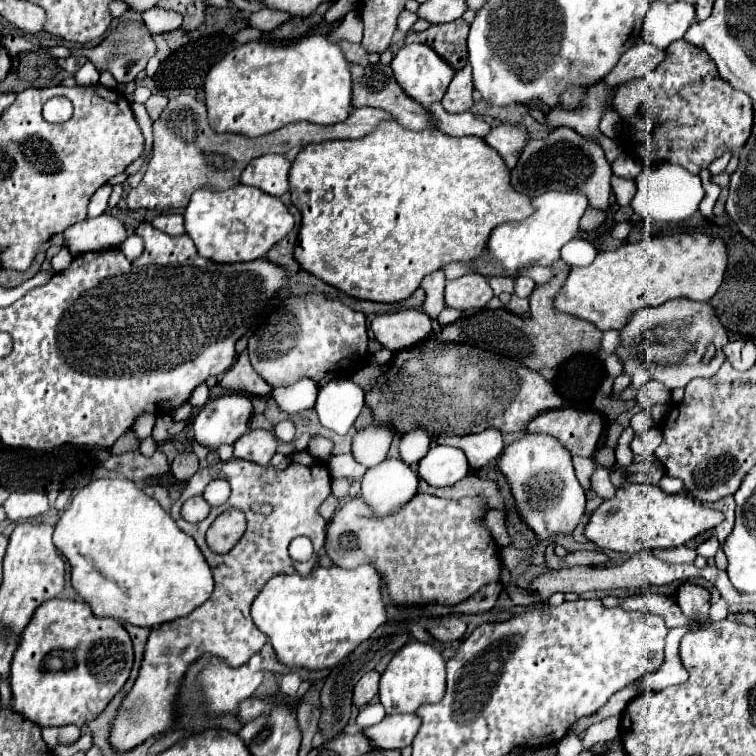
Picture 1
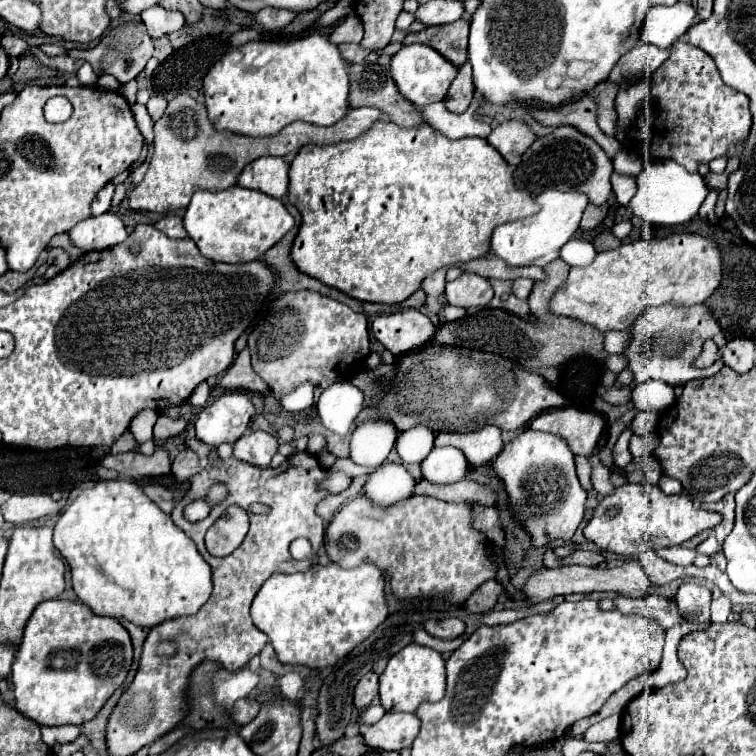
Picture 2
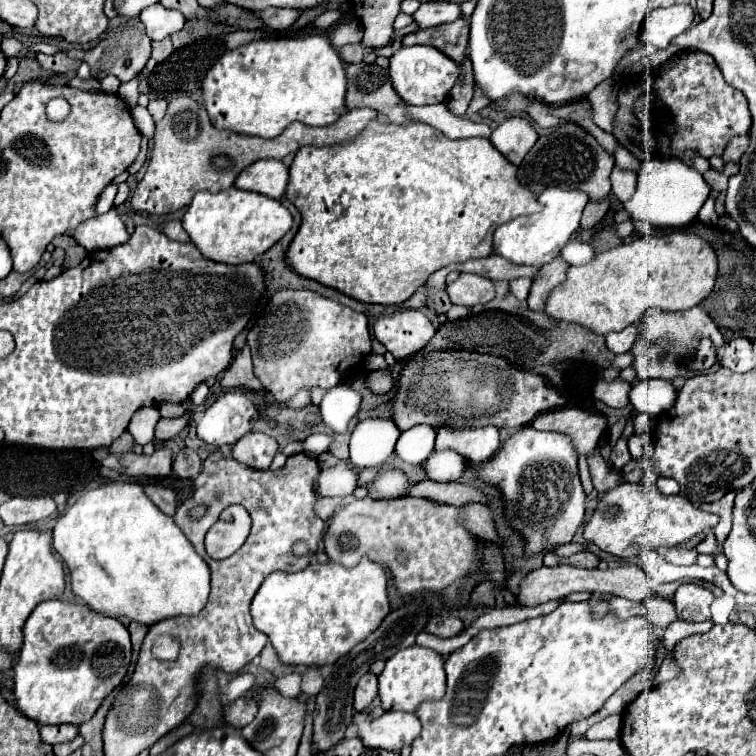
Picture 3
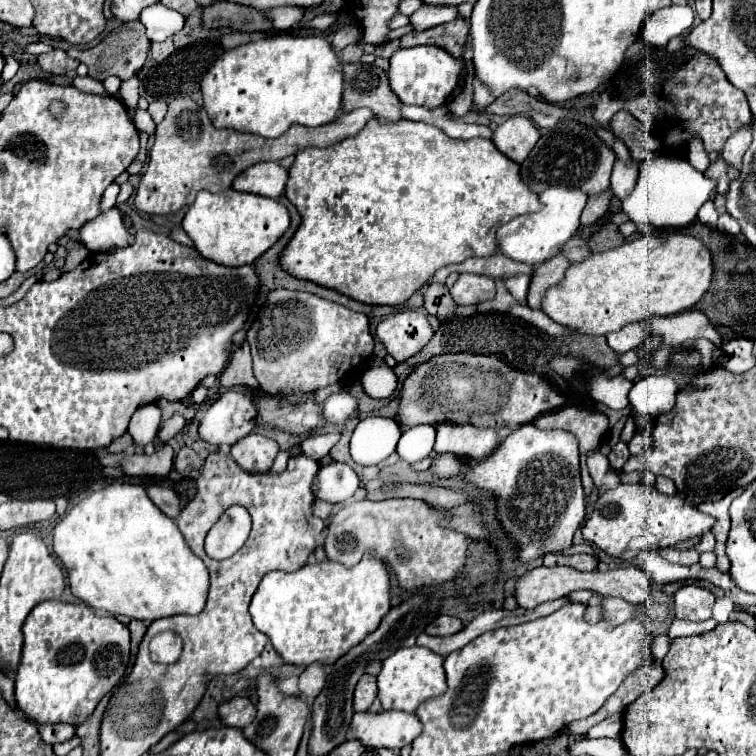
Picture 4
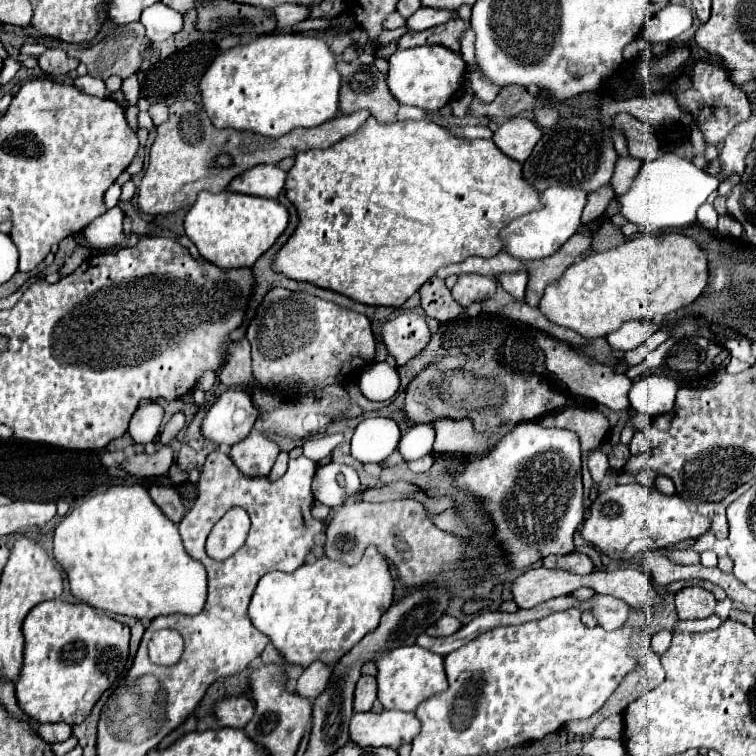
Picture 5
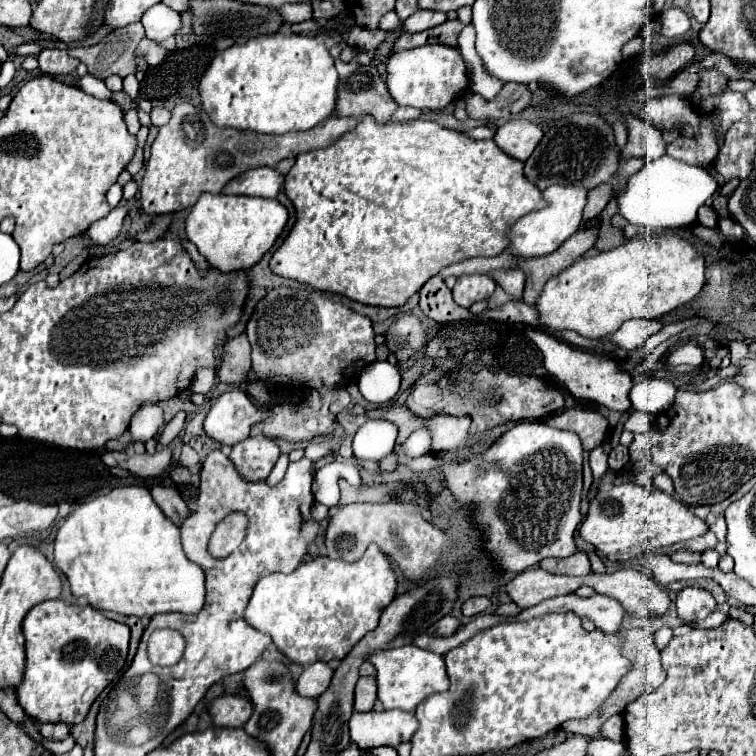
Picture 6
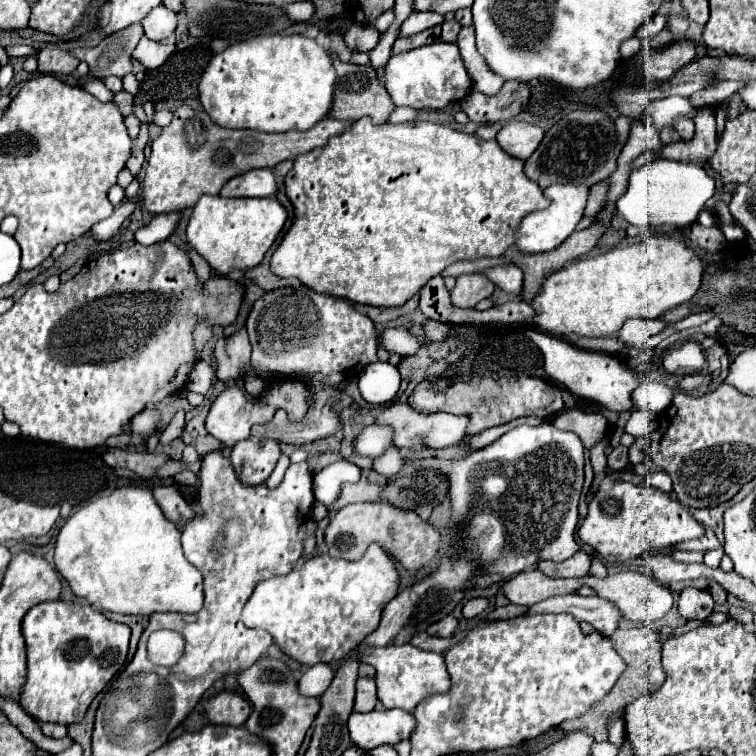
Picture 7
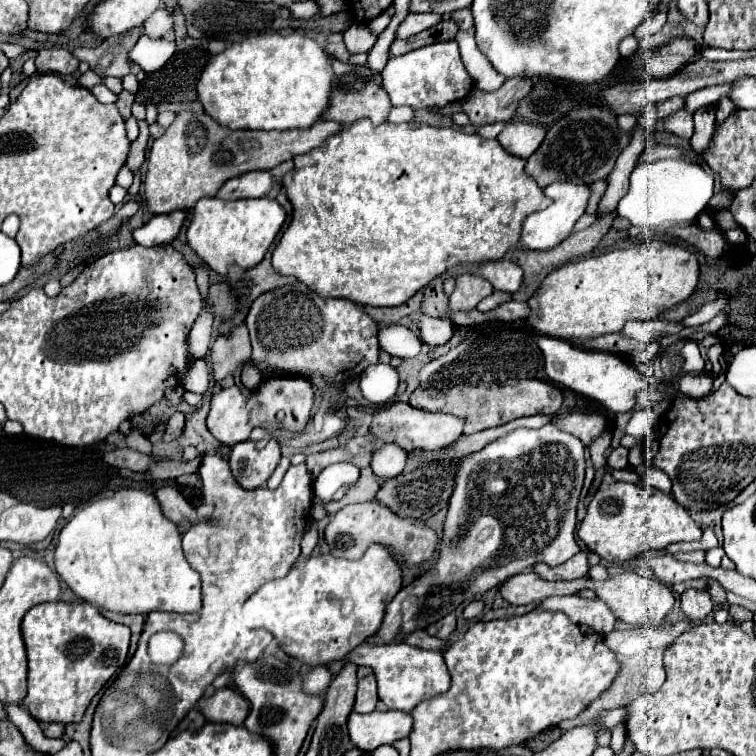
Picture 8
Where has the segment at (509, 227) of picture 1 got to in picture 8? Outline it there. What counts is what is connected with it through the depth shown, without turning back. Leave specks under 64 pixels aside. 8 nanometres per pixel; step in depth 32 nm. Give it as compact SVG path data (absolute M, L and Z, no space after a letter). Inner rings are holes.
M554 182L548 184L544 188L544 194L548 198L552 198L552 204L546 210L534 212L524 220L522 226L522 236L520 236L520 244L524 248L530 250L548 250L554 248L556 244L560 244L562 240L566 240L572 234L572 228L576 224L576 220L586 212L588 206L588 198L590 198L590 188L586 184L572 184L572 182Z

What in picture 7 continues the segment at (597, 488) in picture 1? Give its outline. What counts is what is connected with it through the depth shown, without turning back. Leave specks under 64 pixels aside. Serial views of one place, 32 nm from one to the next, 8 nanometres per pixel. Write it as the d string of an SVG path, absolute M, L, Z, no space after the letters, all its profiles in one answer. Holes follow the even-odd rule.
M608 438L600 440L600 444L596 444L596 448L590 448L590 462L594 472L604 472L606 470L606 446L608 446Z

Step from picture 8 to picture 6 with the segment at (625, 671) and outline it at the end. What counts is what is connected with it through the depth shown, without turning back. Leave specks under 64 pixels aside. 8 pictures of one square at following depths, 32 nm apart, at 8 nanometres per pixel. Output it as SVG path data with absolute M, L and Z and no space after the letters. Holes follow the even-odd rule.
M632 628L632 630L620 630L618 632L622 636L622 652L624 656L628 656L628 660L632 660L632 668L630 672L626 672L620 680L620 684L616 686L616 690L608 696L608 700L604 700L604 704L600 708L596 708L594 714L586 716L586 718L580 718L580 720L568 720L562 724L562 728L566 732L572 732L572 734L584 734L584 736L590 736L590 738L600 738L600 728L602 724L614 716L614 714L622 714L624 708L640 698L642 694L648 694L652 690L656 690L664 678L666 678L666 672L662 670L662 664L660 664L660 650L656 648L656 642L654 642L654 634L648 630L648 628Z

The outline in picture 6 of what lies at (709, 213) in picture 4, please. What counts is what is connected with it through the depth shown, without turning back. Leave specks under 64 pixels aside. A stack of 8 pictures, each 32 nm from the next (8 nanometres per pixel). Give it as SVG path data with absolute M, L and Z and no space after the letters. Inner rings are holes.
M702 206L702 208L698 210L698 222L700 222L702 226L706 226L706 228L714 228L716 222L718 222L718 216L716 216L716 212L714 212L710 206Z

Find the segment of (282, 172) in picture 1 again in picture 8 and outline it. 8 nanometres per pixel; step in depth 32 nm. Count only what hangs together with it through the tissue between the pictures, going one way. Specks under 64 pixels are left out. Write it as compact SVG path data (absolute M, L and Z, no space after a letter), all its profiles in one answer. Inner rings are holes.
M246 172L242 176L230 178L220 186L216 198L238 200L238 198L262 198L270 192L272 176L270 172Z

